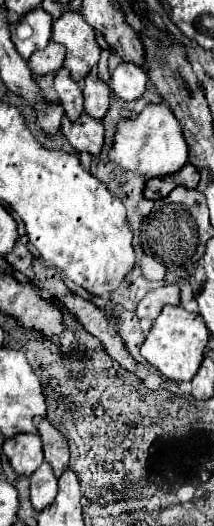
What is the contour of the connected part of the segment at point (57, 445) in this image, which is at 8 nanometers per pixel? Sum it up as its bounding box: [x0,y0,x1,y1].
[36,417,68,477]

